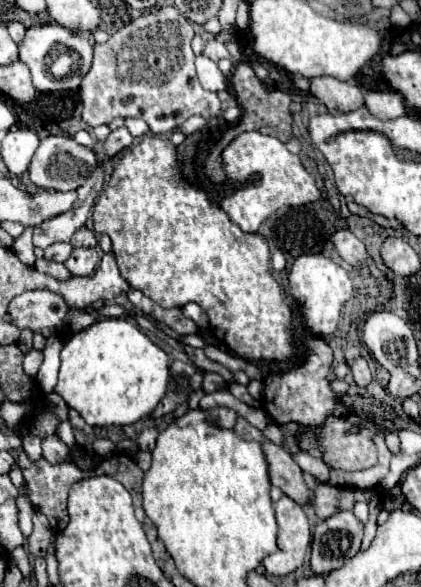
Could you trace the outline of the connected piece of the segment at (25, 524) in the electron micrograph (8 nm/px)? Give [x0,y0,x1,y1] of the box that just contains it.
[18,495,34,537]

